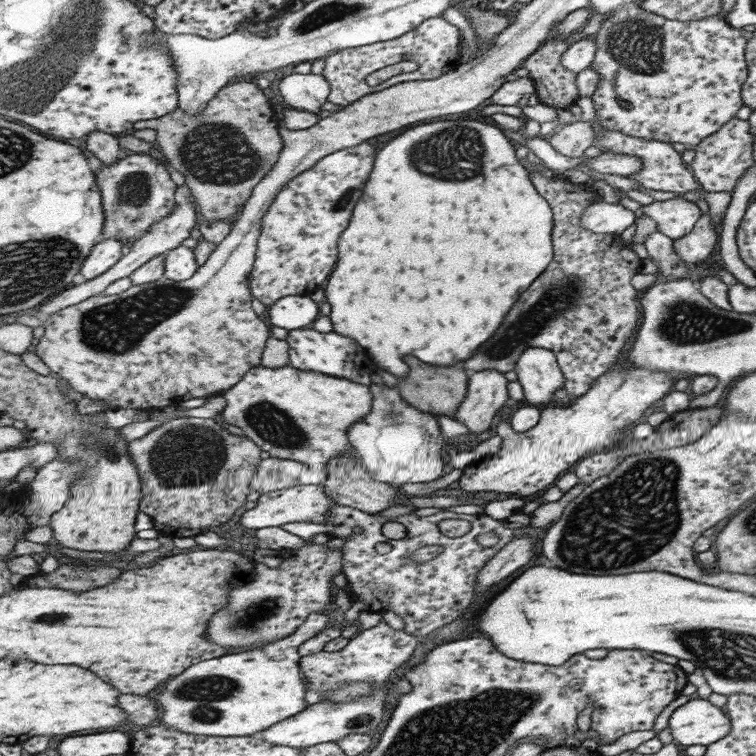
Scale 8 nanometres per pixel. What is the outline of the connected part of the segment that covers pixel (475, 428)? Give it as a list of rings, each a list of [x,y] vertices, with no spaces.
[[[499,371],[474,373],[470,376],[467,396],[456,412],[456,420],[474,434],[489,430],[497,412],[509,400],[507,384],[509,380]]]

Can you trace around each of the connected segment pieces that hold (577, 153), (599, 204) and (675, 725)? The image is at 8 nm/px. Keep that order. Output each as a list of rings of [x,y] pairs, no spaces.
[[[577,121],[566,125],[549,139],[549,144],[564,156],[581,157],[584,150],[595,146],[596,136],[591,129],[591,122]]]
[[[599,199],[591,204],[589,210],[583,212],[582,226],[585,226],[587,231],[598,234],[621,235],[635,222],[637,215],[638,213],[631,212],[620,204],[611,204]]]
[[[690,697],[668,718],[672,740],[683,746],[710,745],[729,732],[729,719],[707,699]]]

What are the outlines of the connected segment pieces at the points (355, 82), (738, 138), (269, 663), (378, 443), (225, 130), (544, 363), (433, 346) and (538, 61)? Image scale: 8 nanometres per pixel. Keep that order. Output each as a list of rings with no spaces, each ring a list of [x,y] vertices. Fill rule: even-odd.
[[[433,17],[424,20],[417,28],[411,29],[409,33],[403,34],[402,37],[377,42],[374,45],[358,46],[355,49],[340,50],[325,58],[326,65],[322,72],[331,85],[329,102],[333,105],[342,106],[344,109],[353,102],[363,99],[366,95],[374,94],[379,88],[385,90],[406,81],[431,80],[457,70],[462,65],[461,46],[459,44],[461,44],[459,26],[447,22],[443,17]],[[403,60],[411,60],[417,63],[417,70],[397,74],[388,81],[382,82],[379,88],[368,83],[367,77],[371,73],[386,66],[391,66],[391,63],[403,62]]]
[[[737,117],[725,122],[714,134],[703,138],[693,149],[693,161],[689,163],[691,175],[707,192],[729,192],[735,188],[741,175],[753,165],[753,136],[749,134],[749,124]]]
[[[339,588],[335,603],[339,606],[338,612],[321,613],[319,616],[315,613],[311,614],[307,622],[302,624],[297,632],[279,642],[257,647],[249,652],[241,650],[239,654],[235,652],[235,654],[229,654],[223,658],[211,658],[211,660],[191,666],[179,676],[171,677],[169,681],[158,688],[158,703],[163,706],[159,724],[199,736],[253,737],[270,729],[273,725],[277,725],[278,722],[286,721],[303,713],[309,708],[309,704],[306,701],[307,688],[301,669],[299,647],[332,623],[338,622],[339,617],[351,608],[354,602],[351,600],[347,588]]]
[[[371,384],[374,408],[349,430],[357,458],[379,482],[401,486],[417,482],[433,482],[445,476],[449,465],[444,458],[445,440],[437,416],[415,408],[402,397],[399,388]]]
[[[237,80],[221,90],[203,114],[191,116],[178,108],[165,117],[140,120],[133,130],[151,129],[157,132],[156,153],[161,156],[171,170],[185,175],[195,202],[198,203],[201,221],[235,219],[253,196],[255,187],[273,170],[283,152],[283,138],[278,134],[278,120],[267,102],[263,89],[255,82]]]
[[[545,347],[525,350],[516,362],[515,372],[529,405],[549,404],[553,394],[567,384],[557,355]]]
[[[443,120],[431,122],[403,132],[399,138],[391,140],[383,150],[379,150],[379,162],[375,162],[375,174],[371,174],[371,182],[367,182],[367,194],[363,194],[363,202],[355,206],[355,218],[351,218],[351,226],[347,234],[343,234],[339,242],[339,266],[327,284],[327,302],[333,306],[331,320],[335,324],[335,332],[355,338],[363,348],[369,350],[369,356],[381,364],[387,372],[403,378],[409,372],[409,366],[403,362],[403,356],[411,354],[429,364],[455,364],[467,360],[477,352],[487,338],[491,338],[499,326],[501,318],[509,314],[515,302],[521,298],[525,290],[546,272],[554,260],[554,210],[550,202],[539,194],[533,178],[517,160],[515,149],[510,138],[495,126],[489,126],[475,120]]]
[[[549,38],[526,61],[524,67],[534,80],[540,103],[557,109],[569,109],[579,96],[578,73],[563,64],[563,54],[572,44],[563,38]]]

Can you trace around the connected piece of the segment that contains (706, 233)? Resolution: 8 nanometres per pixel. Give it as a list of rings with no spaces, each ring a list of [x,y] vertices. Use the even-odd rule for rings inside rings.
[[[708,212],[703,213],[688,234],[681,236],[679,240],[672,241],[673,252],[679,260],[691,262],[693,265],[709,256],[709,252],[713,250],[713,246],[718,241],[718,233],[719,224],[711,225]]]

